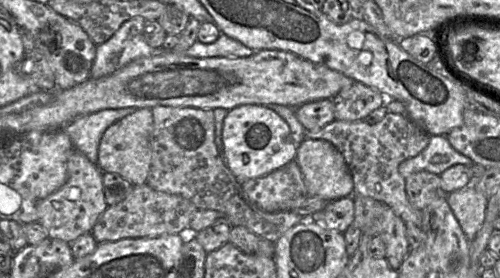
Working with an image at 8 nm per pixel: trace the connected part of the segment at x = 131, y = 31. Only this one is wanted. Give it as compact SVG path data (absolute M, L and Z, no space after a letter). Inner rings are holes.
M141 16L125 21L108 41L96 46L91 78L108 76L136 59L167 51L153 48L146 42L143 35L145 21Z

